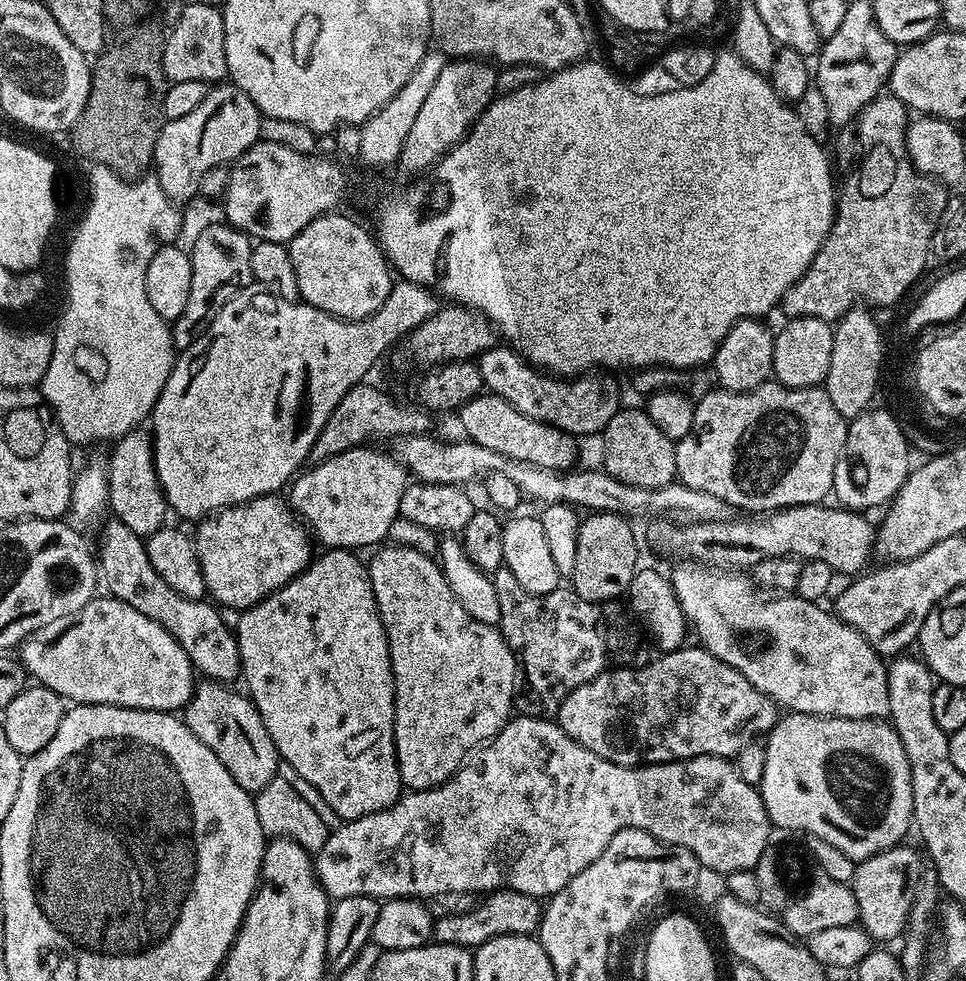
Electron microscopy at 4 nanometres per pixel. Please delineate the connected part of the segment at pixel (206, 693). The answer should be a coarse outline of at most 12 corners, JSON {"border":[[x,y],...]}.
{"border":[[195,685],[184,723],[249,794],[281,758],[243,691]]}

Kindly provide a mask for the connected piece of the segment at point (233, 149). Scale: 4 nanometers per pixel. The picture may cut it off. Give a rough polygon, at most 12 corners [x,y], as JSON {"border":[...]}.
{"border":[[231,82],[156,140],[154,175],[169,200],[262,136],[262,113]]}

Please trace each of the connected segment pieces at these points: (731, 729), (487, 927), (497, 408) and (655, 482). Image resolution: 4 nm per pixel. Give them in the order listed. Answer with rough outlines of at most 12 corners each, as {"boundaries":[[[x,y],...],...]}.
{"boundaries":[[[703,646],[616,666],[554,717],[615,764],[732,758],[778,708]],[[497,889],[433,923],[437,943],[477,948],[494,936],[533,935],[543,903]],[[481,394],[463,435],[510,460],[568,470],[577,437]],[[647,411],[604,427],[603,471],[630,486],[677,479],[676,446]]]}

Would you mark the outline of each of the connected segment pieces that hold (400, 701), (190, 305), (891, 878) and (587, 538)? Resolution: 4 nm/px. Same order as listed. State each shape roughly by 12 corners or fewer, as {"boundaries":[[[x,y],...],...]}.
{"boundaries":[[[433,557],[366,567],[390,646],[405,789],[508,723],[516,655]],[[205,223],[190,245],[190,298],[171,325],[194,343],[253,279],[253,241]],[[921,853],[859,861],[850,885],[876,942],[908,928]],[[615,512],[581,519],[571,591],[627,593],[638,567],[631,523]]]}

